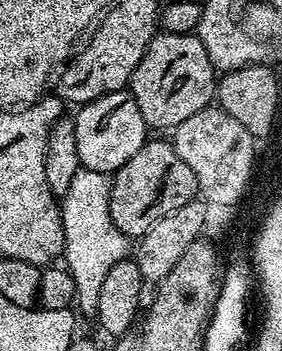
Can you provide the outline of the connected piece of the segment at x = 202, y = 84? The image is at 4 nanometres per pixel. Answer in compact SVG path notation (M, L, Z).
M160 30L149 39L130 78L130 91L149 129L175 130L186 118L213 103L217 83L218 70L210 62L210 54L206 54L206 46L202 46L199 36Z

